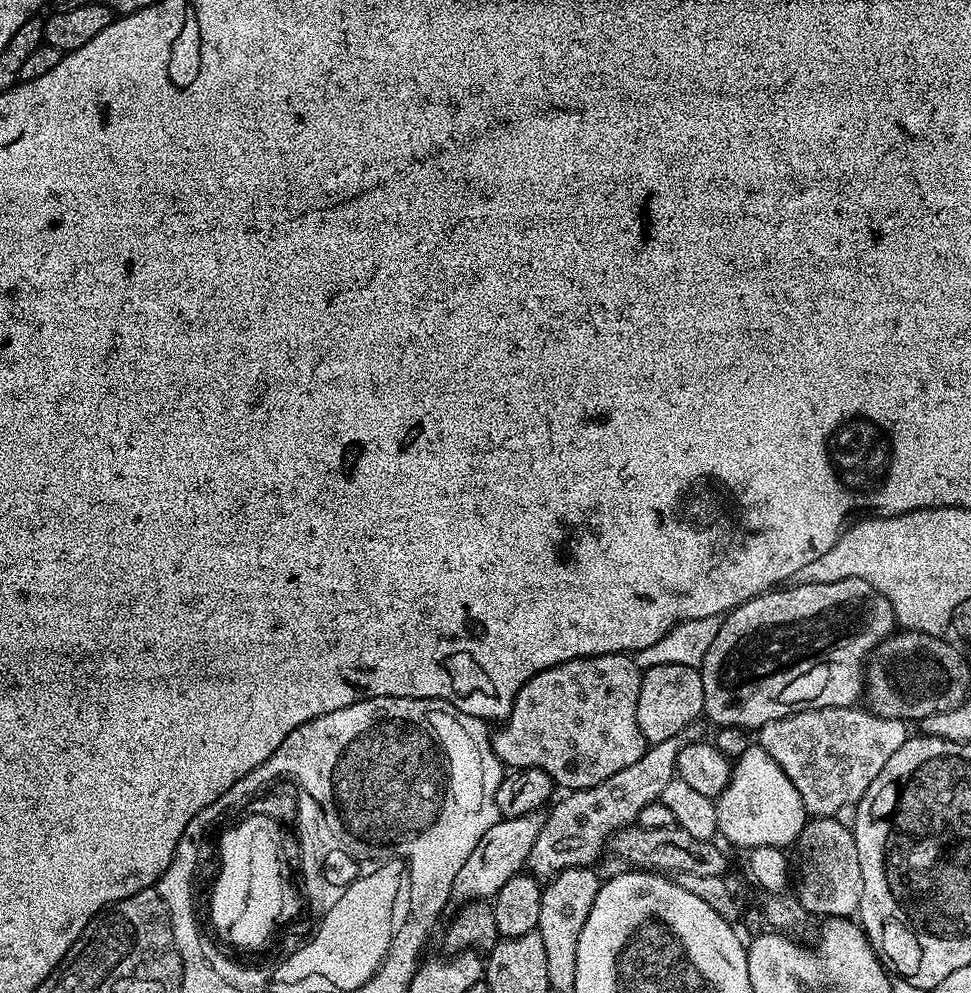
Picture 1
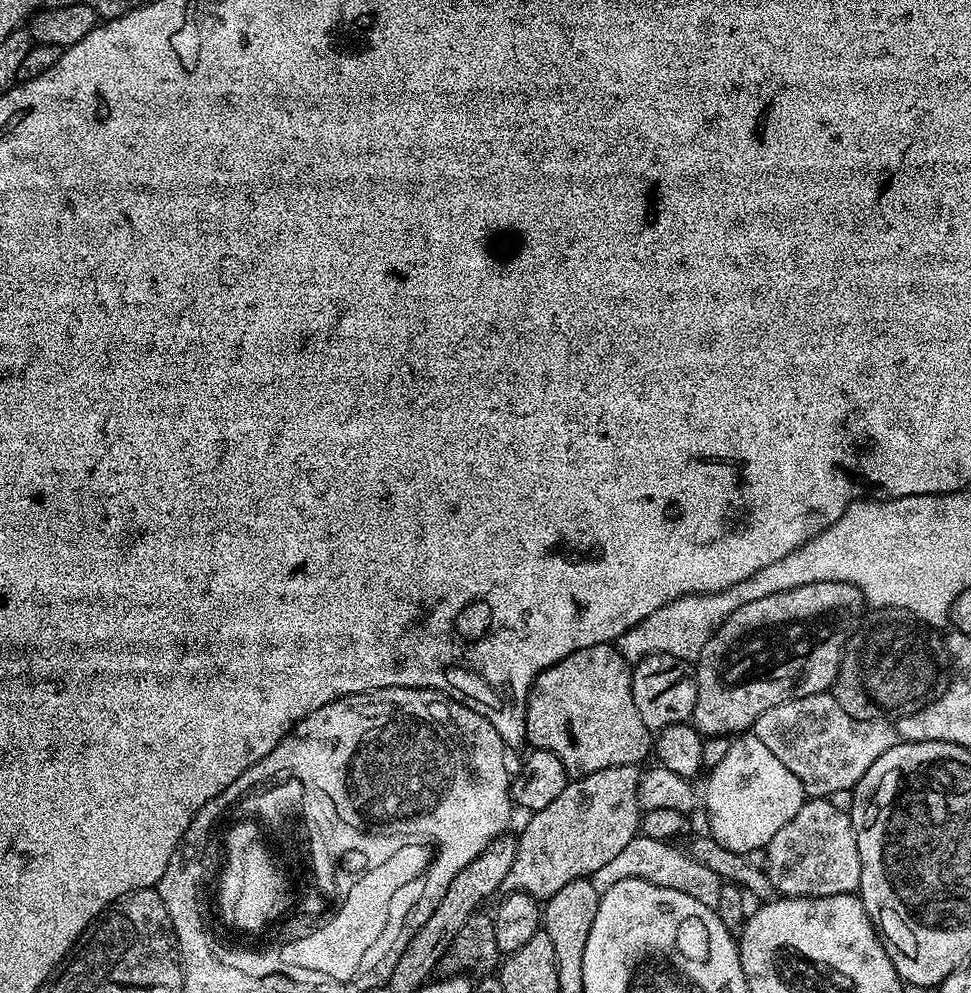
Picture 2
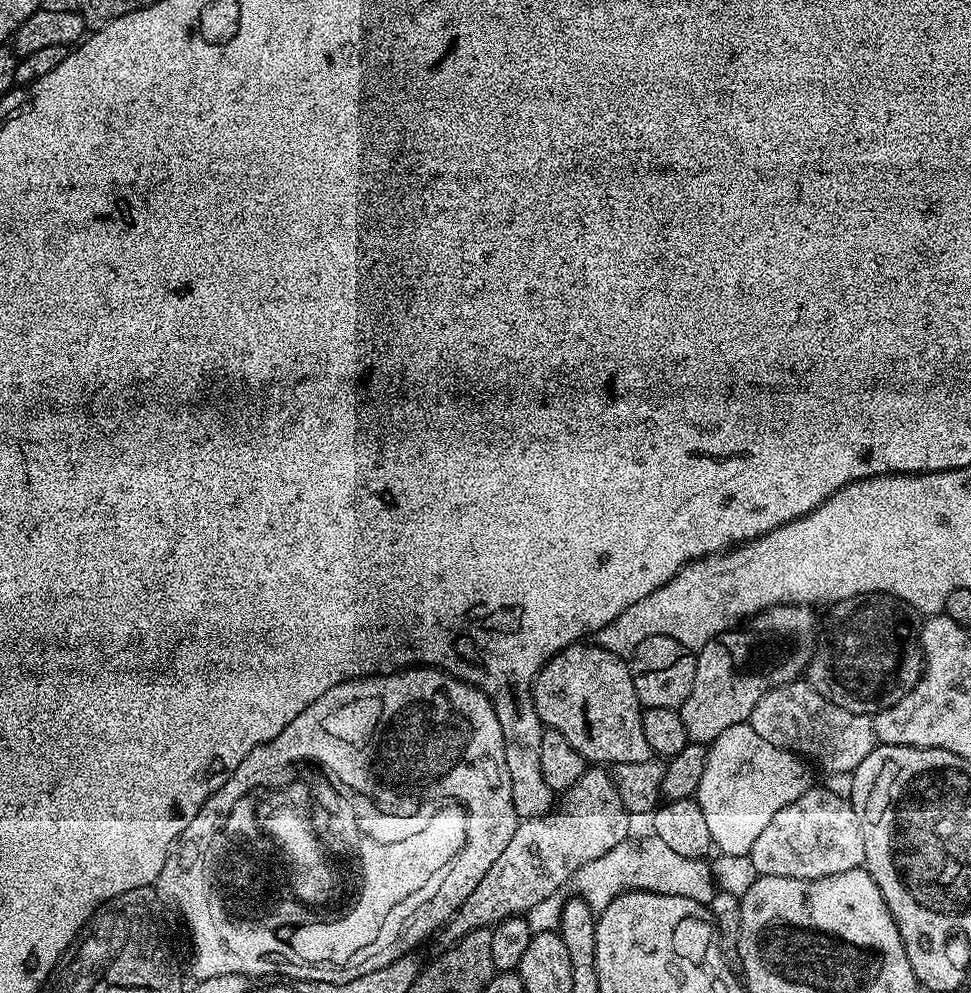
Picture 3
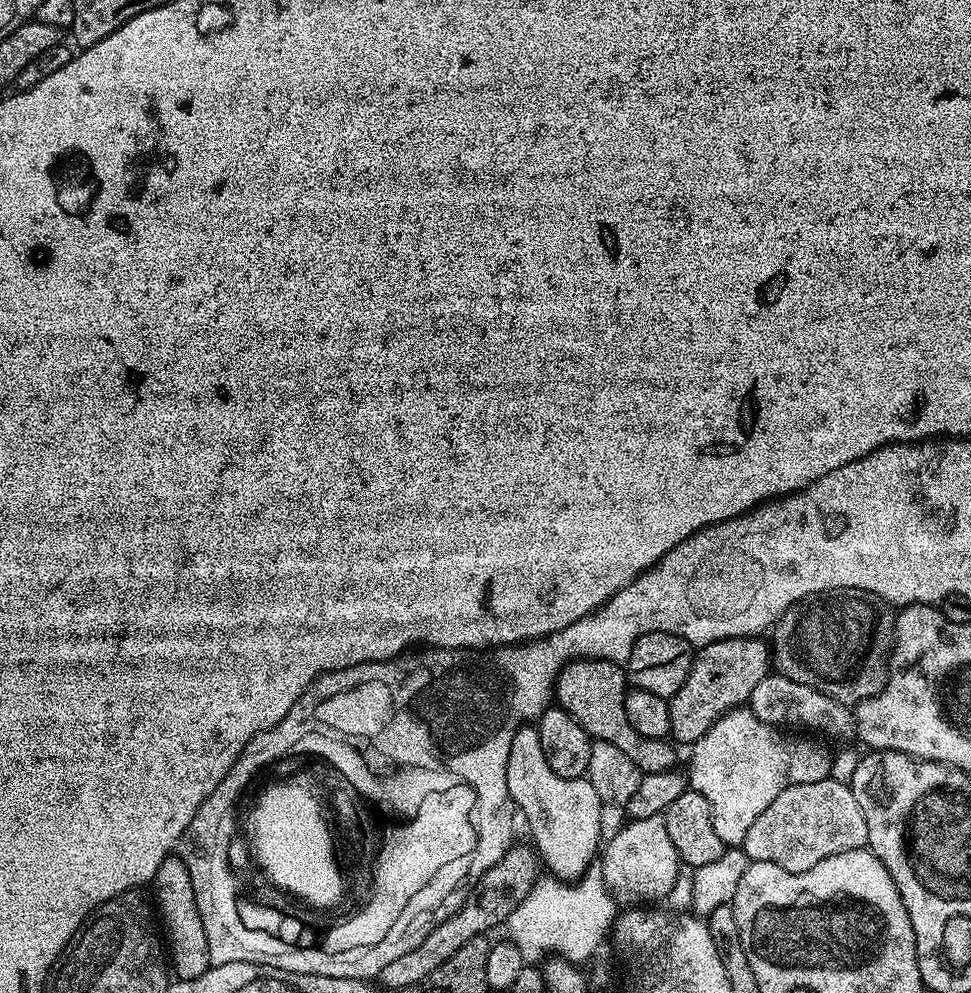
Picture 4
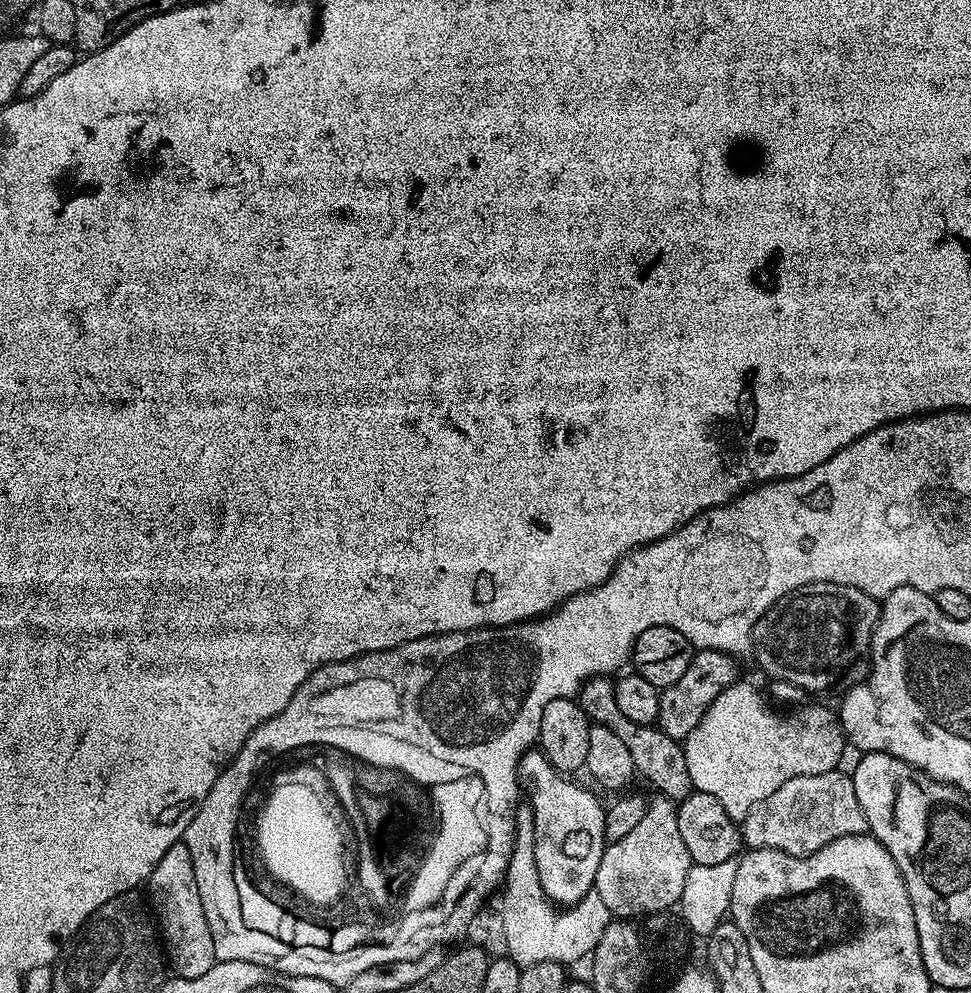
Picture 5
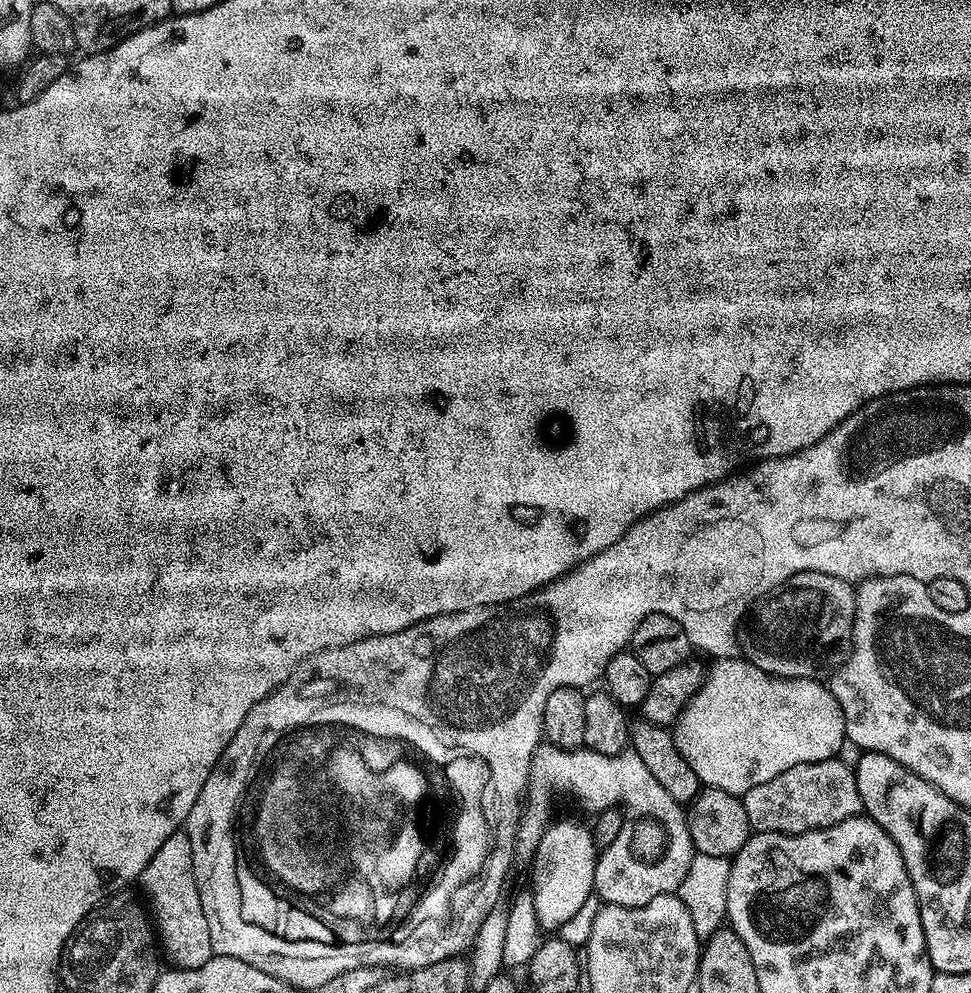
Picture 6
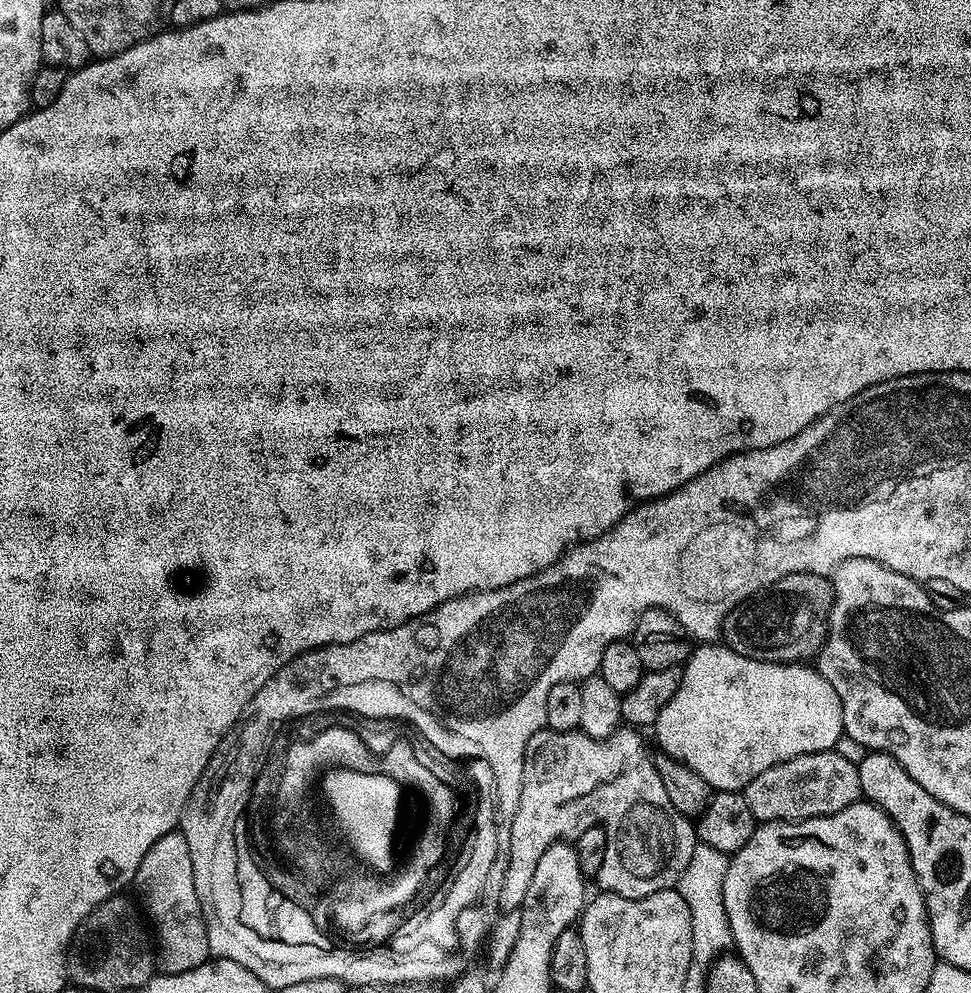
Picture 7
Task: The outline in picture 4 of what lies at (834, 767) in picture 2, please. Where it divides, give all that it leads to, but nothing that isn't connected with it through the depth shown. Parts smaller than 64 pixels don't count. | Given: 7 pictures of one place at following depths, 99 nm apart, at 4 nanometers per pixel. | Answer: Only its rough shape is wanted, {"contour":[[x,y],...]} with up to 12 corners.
{"contour":[[779,674],[747,707],[773,726],[852,736],[847,704]]}

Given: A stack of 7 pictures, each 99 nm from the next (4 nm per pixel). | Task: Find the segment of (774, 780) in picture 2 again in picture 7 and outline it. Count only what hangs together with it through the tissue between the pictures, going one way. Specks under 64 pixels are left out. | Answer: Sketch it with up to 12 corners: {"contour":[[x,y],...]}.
{"contour":[[693,647],[659,751],[739,792],[845,735],[804,662]]}

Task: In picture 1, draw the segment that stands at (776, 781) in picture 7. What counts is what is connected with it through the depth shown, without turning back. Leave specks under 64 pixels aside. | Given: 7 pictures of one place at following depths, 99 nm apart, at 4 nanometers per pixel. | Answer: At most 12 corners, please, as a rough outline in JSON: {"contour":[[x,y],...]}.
{"contour":[[809,819],[794,843],[794,895],[809,914],[862,902],[853,829]]}

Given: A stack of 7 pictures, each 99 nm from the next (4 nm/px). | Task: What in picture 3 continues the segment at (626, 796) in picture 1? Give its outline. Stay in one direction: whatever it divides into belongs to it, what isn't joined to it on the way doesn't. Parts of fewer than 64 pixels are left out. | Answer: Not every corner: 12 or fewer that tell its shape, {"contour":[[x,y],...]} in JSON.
{"contour":[[603,767],[568,812],[517,823],[451,913],[441,945],[557,895],[625,843],[630,814]]}

